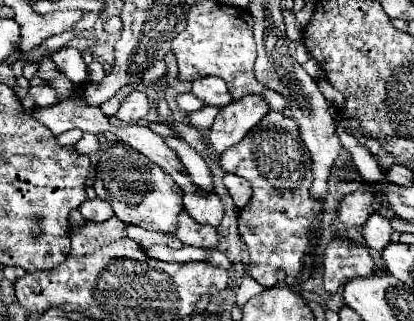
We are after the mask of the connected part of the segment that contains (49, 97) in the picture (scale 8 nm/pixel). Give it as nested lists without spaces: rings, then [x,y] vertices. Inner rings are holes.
[[[30,87],[28,95],[34,97],[36,105],[54,105],[54,103],[58,103],[58,95],[56,95],[54,87]]]

